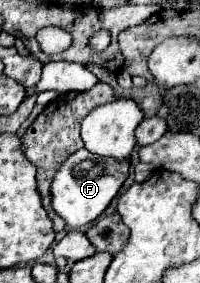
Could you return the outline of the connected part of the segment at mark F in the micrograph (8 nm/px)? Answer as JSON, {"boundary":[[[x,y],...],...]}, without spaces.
{"boundary":[[[78,149],[54,173],[50,187],[54,213],[60,215],[66,221],[66,225],[72,229],[92,223],[116,197],[118,189],[128,177],[128,169],[130,169],[128,161],[126,165],[114,165],[114,161],[106,161],[106,157],[94,157],[94,153],[86,149]]]}

